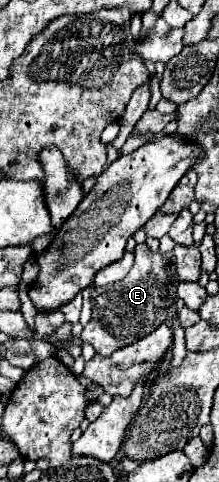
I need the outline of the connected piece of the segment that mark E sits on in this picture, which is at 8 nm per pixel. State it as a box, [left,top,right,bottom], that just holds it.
[83,244,169,356]

